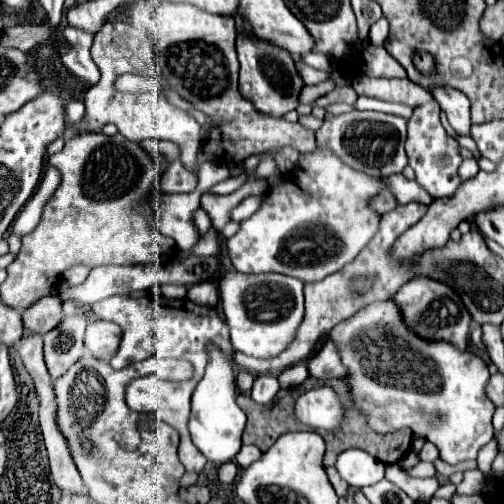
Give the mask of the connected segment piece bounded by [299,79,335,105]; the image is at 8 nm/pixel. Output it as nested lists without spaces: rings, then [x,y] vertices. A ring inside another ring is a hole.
[[[330,79],[324,82],[321,82],[317,85],[304,85],[304,87],[302,88],[299,94],[299,101],[304,104],[313,105],[319,97],[332,91],[334,87],[335,87],[335,84]]]

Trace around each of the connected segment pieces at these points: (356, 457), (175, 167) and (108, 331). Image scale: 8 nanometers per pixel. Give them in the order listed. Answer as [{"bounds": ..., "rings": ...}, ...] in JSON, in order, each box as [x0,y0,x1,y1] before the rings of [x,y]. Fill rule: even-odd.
[{"bounds":[336,449,384,487],"rings":[[[362,449],[344,451],[336,461],[336,469],[340,477],[352,487],[374,485],[384,477],[384,463],[378,463],[378,459]]]},{"bounds":[158,159,198,193],"rings":[[[180,159],[172,161],[166,171],[158,177],[158,185],[166,193],[188,193],[198,185],[198,171],[190,171],[182,165]]]},{"bounds":[84,321,120,361],"rings":[[[90,321],[84,337],[86,349],[100,361],[110,361],[120,345],[118,325],[110,321]]]}]

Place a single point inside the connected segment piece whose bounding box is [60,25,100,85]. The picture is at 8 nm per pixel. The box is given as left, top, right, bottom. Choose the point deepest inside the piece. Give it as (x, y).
(77, 60)

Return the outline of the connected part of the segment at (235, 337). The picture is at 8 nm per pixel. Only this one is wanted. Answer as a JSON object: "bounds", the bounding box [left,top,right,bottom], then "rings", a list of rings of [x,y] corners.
{"bounds":[218,271,304,357],"rings":[[[222,271],[218,279],[220,303],[230,327],[230,343],[250,357],[276,357],[294,339],[304,315],[304,283],[282,273],[240,273]]]}

